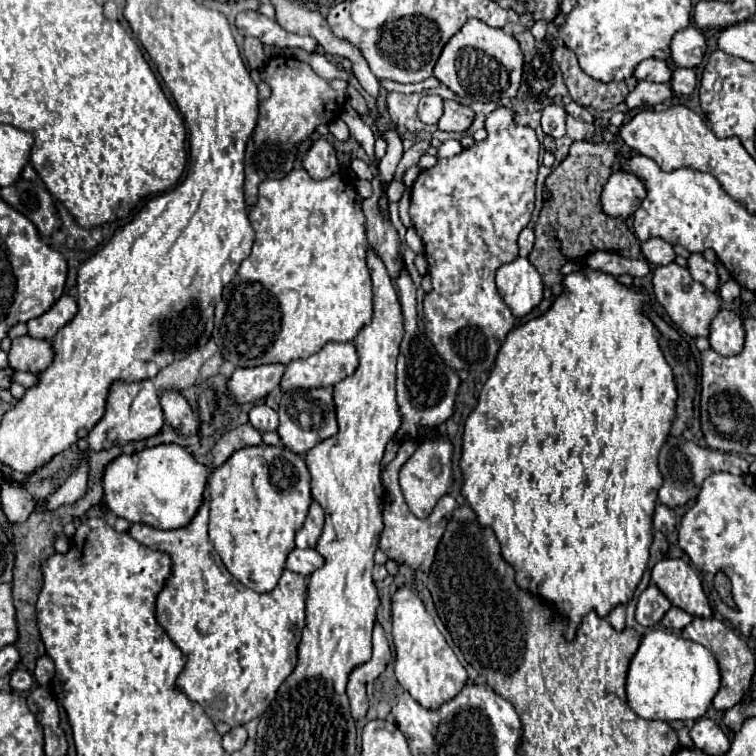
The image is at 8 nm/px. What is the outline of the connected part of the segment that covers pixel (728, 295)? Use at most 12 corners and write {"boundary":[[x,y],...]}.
{"boundary":[[730,279],[720,287],[724,301],[734,301],[740,295],[740,285]]}

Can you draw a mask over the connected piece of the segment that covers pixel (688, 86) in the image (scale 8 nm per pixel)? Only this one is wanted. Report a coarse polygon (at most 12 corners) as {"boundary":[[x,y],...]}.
{"boundary":[[674,69],[670,87],[690,95],[696,87],[694,69]]}

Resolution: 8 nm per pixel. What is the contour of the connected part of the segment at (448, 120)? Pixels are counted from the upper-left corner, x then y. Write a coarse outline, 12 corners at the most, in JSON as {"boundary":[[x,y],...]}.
{"boundary":[[444,101],[438,129],[462,133],[474,111],[458,101]]}

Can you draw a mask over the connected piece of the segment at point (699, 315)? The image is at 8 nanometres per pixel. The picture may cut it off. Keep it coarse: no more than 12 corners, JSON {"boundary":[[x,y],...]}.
{"boundary":[[676,263],[654,271],[654,295],[690,337],[706,337],[720,299]]}

